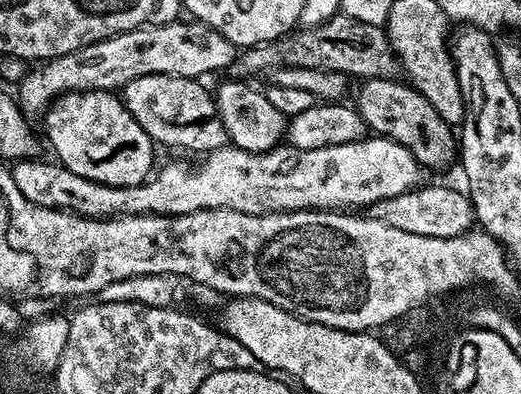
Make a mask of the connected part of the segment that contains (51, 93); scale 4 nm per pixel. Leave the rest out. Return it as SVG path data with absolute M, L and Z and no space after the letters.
M179 19L166 25L143 25L140 29L118 33L68 55L35 64L17 82L16 100L27 118L34 119L37 113L38 116L45 114L50 104L63 93L84 93L88 89L121 91L132 79L153 73L202 79L205 73L229 70L235 56L236 47L231 41L197 19Z

